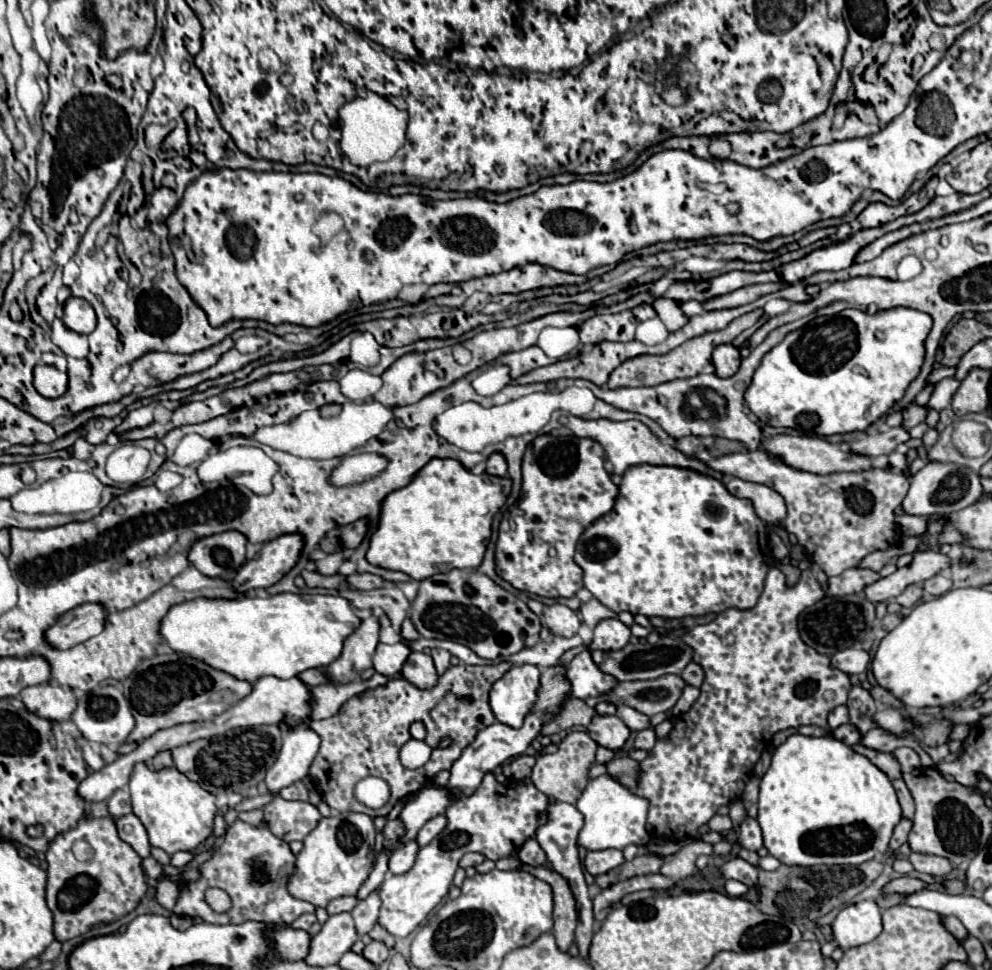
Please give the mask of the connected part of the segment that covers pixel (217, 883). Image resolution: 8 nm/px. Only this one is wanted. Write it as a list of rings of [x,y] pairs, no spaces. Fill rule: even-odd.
[[[237,820],[229,830],[221,844],[221,848],[201,866],[201,880],[187,882],[181,886],[177,904],[173,908],[179,916],[199,916],[209,924],[243,924],[243,922],[263,922],[263,924],[277,924],[289,926],[305,912],[315,912],[315,906],[303,900],[297,900],[289,894],[287,882],[295,868],[295,854],[291,852],[289,844],[267,830],[267,826],[253,828],[247,822]],[[209,886],[221,888],[231,898],[231,908],[223,914],[215,912],[207,900],[205,890]]]

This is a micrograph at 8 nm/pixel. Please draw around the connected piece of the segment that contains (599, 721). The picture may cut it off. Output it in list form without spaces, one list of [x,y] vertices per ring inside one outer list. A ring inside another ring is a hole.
[[[595,714],[591,724],[587,726],[587,732],[599,746],[619,750],[625,744],[625,740],[629,738],[631,730],[623,724],[623,720],[619,716],[599,716],[599,714]]]

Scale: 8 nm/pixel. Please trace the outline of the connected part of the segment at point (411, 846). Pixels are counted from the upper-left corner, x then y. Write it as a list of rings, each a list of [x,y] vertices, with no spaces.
[[[409,842],[409,844],[401,846],[399,850],[395,850],[393,856],[391,856],[391,860],[389,860],[389,870],[393,874],[403,874],[403,872],[411,870],[413,864],[415,864],[417,850],[419,850],[417,842]]]

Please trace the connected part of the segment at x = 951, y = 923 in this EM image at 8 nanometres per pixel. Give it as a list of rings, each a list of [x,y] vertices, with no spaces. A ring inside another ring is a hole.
[[[943,916],[943,920],[945,920],[945,928],[947,928],[957,940],[963,940],[963,938],[967,936],[965,926],[963,926],[955,916]]]

